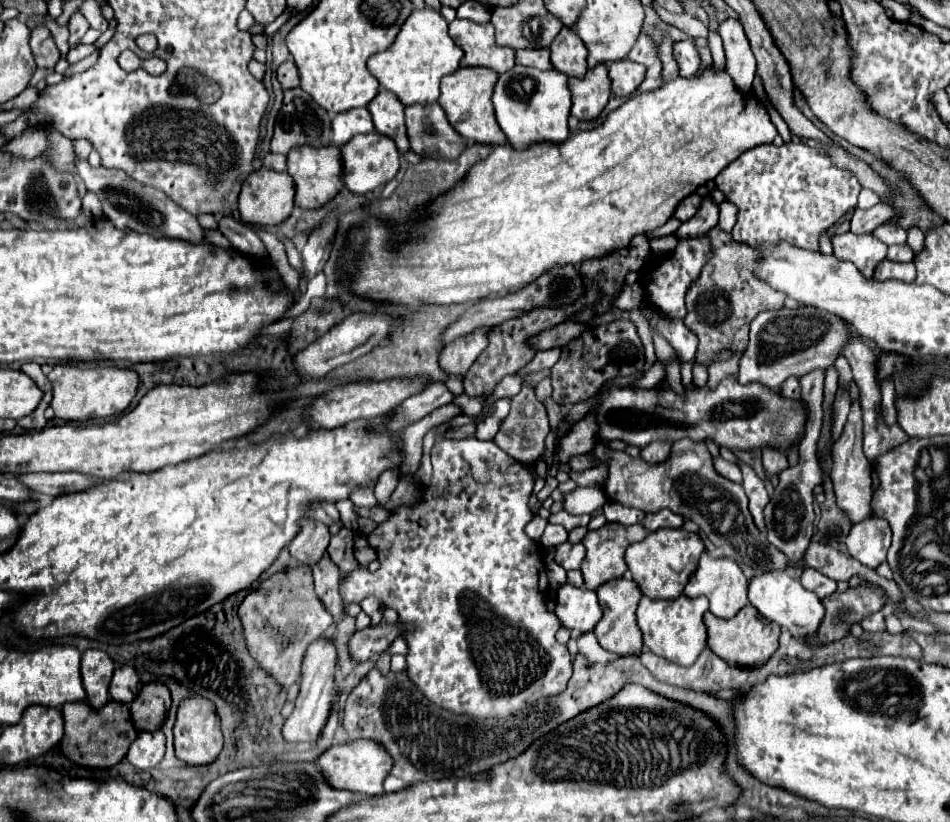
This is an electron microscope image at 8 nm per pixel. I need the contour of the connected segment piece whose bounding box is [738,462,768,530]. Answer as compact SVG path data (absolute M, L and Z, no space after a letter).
M738 462L744 474L744 492L750 500L750 514L754 518L754 524L764 530L764 506L768 504L768 494L764 490L762 480L754 474L754 470L750 466L746 466L744 462Z

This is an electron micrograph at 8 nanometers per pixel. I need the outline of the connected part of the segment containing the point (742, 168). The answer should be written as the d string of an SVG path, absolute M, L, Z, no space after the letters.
M772 144L754 146L752 150L746 150L742 156L738 156L716 176L716 186L728 196L730 202L734 202L740 208L738 222L732 230L732 238L752 248L758 244L772 246L778 240L786 240L798 248L818 250L818 234L836 226L844 218L846 210L856 206L856 198L860 192L860 184L850 170L836 168L830 162L830 158L820 156L818 150L806 144L784 144L780 148Z

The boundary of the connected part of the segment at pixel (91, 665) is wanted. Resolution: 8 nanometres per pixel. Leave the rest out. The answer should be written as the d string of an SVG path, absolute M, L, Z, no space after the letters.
M86 650L82 654L82 682L86 690L86 700L92 708L102 708L108 696L108 684L112 680L114 662L102 650Z

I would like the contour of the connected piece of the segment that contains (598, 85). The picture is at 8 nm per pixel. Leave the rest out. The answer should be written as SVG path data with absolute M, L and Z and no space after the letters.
M608 64L590 68L584 78L568 78L572 92L572 116L578 120L596 118L610 100L610 78Z

